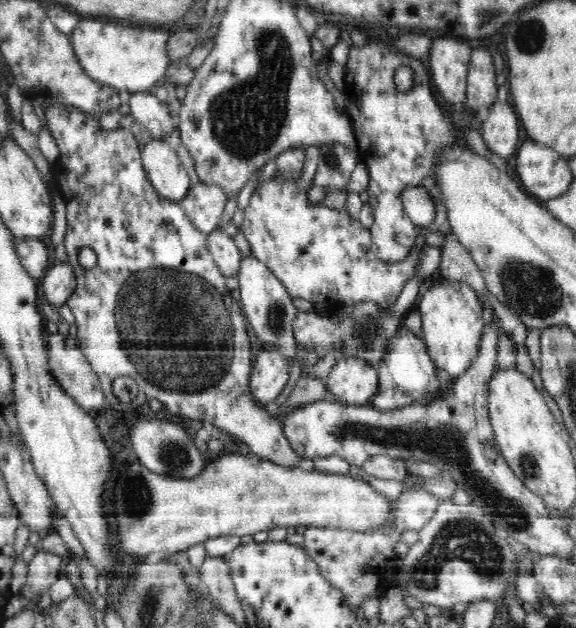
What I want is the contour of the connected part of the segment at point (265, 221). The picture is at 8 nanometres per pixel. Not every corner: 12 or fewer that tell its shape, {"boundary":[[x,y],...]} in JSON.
{"boundary":[[277,172],[244,208],[250,252],[329,314],[393,306],[421,247],[377,260],[370,229]]}

